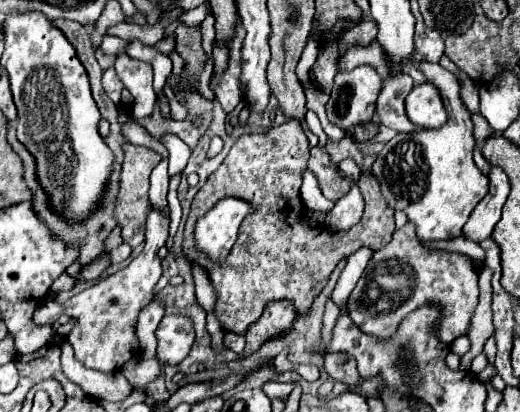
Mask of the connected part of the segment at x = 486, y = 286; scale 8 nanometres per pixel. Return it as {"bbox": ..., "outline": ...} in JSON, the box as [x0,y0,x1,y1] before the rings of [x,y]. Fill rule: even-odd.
{"bbox":[462,267,494,371],"outline":[[[482,267],[480,271],[480,301],[478,301],[478,307],[476,307],[476,313],[472,317],[472,323],[470,323],[470,333],[468,333],[468,339],[472,343],[470,351],[466,355],[462,355],[462,371],[466,371],[470,367],[473,359],[482,353],[484,349],[484,343],[486,339],[494,333],[494,325],[492,325],[492,271],[488,267]]]}

